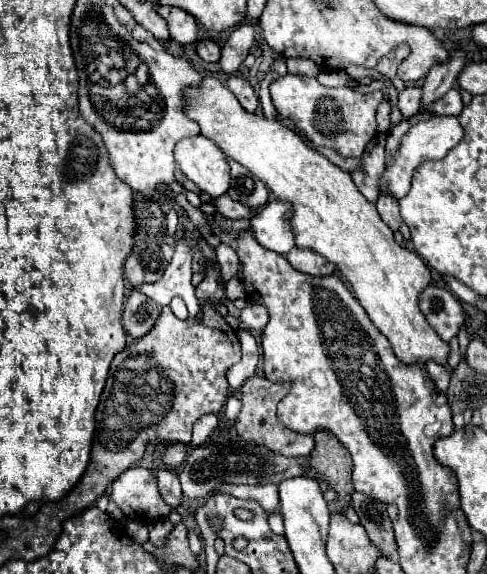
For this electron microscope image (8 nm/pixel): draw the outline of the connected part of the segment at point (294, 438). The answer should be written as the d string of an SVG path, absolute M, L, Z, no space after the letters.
M253 376L249 378L243 386L241 386L241 412L235 418L235 428L241 436L245 436L245 440L253 440L255 444L265 444L267 448L271 448L273 452L279 452L283 456L309 456L315 442L313 442L313 434L299 434L287 426L283 426L277 418L277 404L279 400L285 396L285 392L289 392L289 384L285 382L269 382L263 376Z

